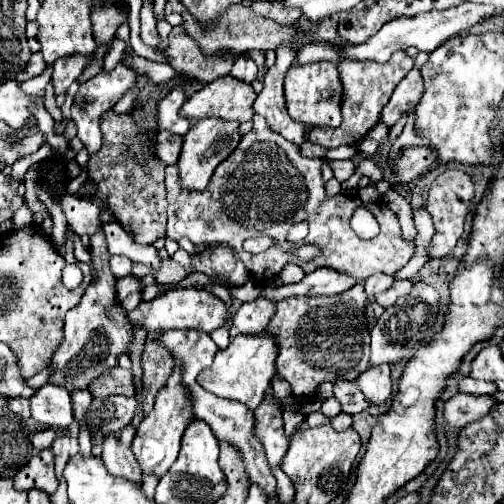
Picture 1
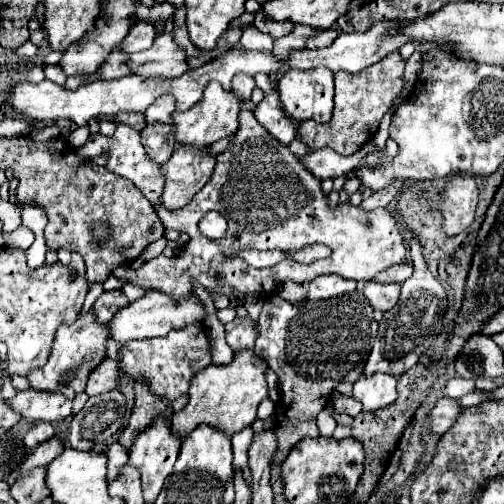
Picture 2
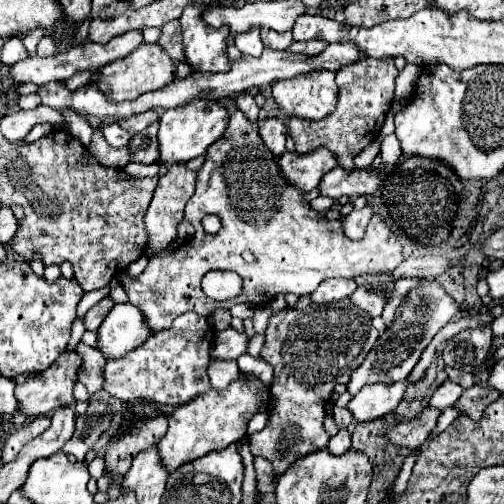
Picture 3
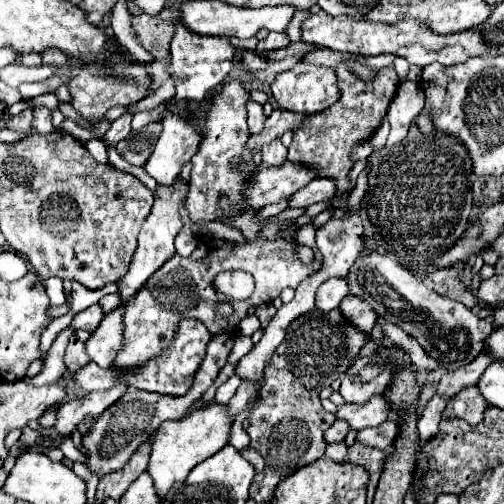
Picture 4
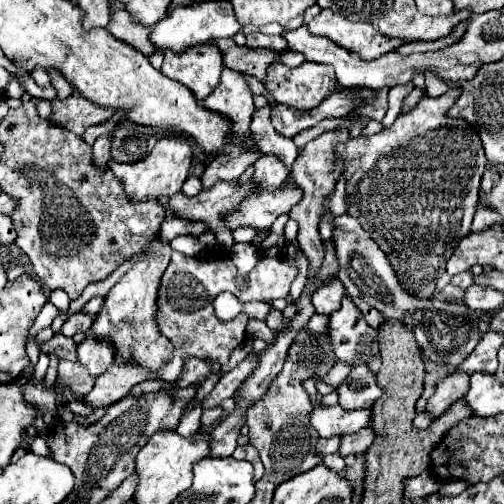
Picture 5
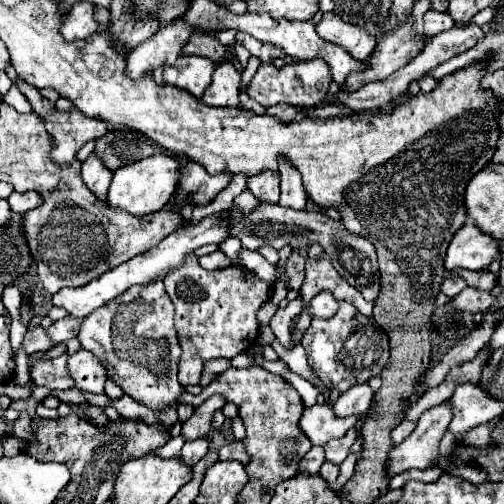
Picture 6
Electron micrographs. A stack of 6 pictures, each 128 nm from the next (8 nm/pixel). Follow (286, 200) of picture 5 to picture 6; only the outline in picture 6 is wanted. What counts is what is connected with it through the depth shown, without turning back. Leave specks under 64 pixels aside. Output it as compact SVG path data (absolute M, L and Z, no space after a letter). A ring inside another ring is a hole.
M244 190L240 196L236 196L232 210L240 210L240 212L252 212L252 208L256 208L260 204L260 200L256 200L248 190ZM212 214L212 216L202 218L198 224L190 224L186 228L182 228L182 230L172 232L156 248L152 248L150 252L134 256L132 260L120 264L118 268L112 268L112 272L106 272L104 276L92 280L92 284L86 284L84 288L62 288L52 298L54 306L64 308L68 312L68 316L72 316L72 318L84 318L84 316L92 314L96 308L102 308L108 302L112 302L116 296L126 292L130 286L134 286L134 284L150 284L150 282L154 282L158 278L164 278L166 274L178 270L184 264L186 254L194 252L196 248L200 248L204 244L220 244L228 236L226 224L222 222L220 216L222 214Z

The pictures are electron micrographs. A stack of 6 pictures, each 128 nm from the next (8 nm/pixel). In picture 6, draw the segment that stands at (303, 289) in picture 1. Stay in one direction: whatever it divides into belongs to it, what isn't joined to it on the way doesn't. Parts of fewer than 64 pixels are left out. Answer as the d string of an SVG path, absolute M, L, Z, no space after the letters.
M322 290L320 294L316 294L308 304L308 312L314 318L330 318L336 314L336 310L338 310L338 300L328 290Z

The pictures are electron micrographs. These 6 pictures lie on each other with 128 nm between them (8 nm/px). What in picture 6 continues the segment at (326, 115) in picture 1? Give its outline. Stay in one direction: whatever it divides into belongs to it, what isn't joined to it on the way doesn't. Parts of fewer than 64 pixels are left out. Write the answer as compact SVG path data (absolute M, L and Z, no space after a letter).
M320 58L286 64L282 68L276 68L274 64L260 64L246 92L252 100L260 102L262 106L284 102L284 104L292 104L298 108L310 108L310 106L318 106L320 100L326 98L330 82L332 82L332 74L328 72L328 64L324 64L324 60Z

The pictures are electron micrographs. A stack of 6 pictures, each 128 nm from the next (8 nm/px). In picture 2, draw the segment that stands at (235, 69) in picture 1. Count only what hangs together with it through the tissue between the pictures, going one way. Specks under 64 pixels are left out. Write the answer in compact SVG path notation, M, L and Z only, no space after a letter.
M234 76L232 80L232 92L236 94L236 98L240 98L242 102L250 102L250 96L252 96L252 90L254 90L254 78L252 76Z

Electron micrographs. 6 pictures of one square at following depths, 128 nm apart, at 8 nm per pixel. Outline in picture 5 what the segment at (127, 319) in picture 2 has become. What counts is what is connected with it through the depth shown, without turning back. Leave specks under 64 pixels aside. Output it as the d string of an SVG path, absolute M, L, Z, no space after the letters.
M84 340L78 344L78 364L82 364L92 378L98 378L108 370L108 366L114 362L112 356L112 346L108 342L100 344L100 340Z

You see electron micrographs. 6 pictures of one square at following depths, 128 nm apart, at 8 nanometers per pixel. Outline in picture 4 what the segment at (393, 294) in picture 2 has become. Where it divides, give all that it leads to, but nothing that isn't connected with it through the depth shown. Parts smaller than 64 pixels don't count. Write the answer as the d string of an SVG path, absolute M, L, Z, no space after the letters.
M348 294L340 304L340 312L342 312L344 320L350 322L356 330L370 336L370 332L376 324L376 312L372 308L368 308L368 304L364 304L364 300Z

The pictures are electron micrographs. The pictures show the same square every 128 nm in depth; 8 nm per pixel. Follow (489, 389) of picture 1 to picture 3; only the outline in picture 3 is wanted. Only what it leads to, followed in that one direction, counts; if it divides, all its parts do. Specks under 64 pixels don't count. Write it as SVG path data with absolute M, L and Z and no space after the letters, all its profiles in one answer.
M446 380L446 382L434 392L434 396L430 398L430 406L432 406L432 408L438 408L438 410L444 410L444 408L452 406L452 404L458 400L460 394L462 394L462 388L460 388L458 384Z

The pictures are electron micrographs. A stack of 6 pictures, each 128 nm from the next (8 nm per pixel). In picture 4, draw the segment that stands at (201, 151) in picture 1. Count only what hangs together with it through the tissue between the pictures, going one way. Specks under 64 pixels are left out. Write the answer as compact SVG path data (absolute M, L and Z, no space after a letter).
M180 180L180 184L176 184L176 188L158 188L156 190L156 200L154 200L154 208L148 216L148 220L142 224L140 236L138 236L138 248L134 252L130 270L118 280L118 296L122 300L120 306L126 306L138 292L140 288L146 286L146 282L152 278L152 274L156 270L160 270L172 256L174 256L174 238L182 228L180 216L178 216L178 206L186 200L186 192L188 186Z

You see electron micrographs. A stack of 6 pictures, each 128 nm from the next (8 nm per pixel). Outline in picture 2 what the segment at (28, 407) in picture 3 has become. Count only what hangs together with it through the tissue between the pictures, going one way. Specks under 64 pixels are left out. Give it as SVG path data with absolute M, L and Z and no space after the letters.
M90 312L80 316L70 326L60 326L56 332L56 344L52 356L48 358L48 364L44 364L44 368L34 368L28 374L30 388L36 392L60 392L68 398L74 398L78 392L86 388L88 372L92 372L92 368L96 368L96 364L104 360L106 340L108 340L108 328L104 328L104 324L96 324Z

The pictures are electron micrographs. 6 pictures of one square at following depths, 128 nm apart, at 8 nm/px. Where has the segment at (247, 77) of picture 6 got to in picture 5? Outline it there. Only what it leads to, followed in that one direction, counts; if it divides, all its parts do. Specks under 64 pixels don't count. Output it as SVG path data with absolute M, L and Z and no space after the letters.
M287 50L281 53L281 56L278 56L275 63L282 63L290 68L294 68L300 66L305 61L302 54Z

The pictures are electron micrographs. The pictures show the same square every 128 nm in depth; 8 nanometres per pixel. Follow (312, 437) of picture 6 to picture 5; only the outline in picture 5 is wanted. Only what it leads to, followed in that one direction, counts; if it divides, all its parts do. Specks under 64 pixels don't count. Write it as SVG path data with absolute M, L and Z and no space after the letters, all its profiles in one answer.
M336 404L336 406L314 406L314 410L310 412L310 424L316 428L320 438L346 436L368 426L368 422L370 422L370 408L346 412Z

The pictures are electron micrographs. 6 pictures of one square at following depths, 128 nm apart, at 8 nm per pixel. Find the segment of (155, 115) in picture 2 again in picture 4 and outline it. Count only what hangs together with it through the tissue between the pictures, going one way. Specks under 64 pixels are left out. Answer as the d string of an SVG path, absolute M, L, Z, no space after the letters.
M122 114L118 120L112 122L110 130L104 134L102 142L106 144L106 148L114 148L122 138L126 138L130 134L130 122L132 122L132 116L130 114Z

